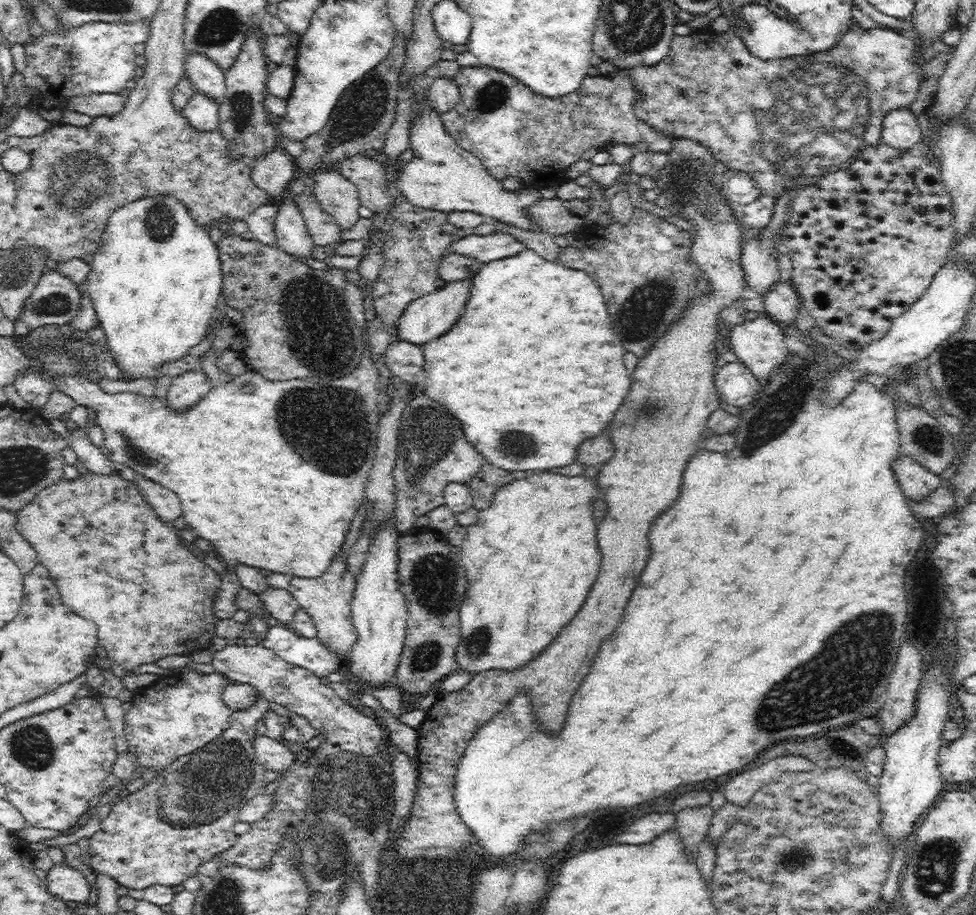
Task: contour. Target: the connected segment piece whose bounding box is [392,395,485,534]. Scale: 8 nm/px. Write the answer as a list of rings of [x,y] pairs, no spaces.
[[[428,396],[408,400],[398,434],[398,450],[392,476],[395,484],[395,509],[392,523],[400,534],[414,527],[418,516],[444,505],[444,489],[450,483],[467,483],[482,468],[485,456],[478,452],[462,432],[456,416]]]

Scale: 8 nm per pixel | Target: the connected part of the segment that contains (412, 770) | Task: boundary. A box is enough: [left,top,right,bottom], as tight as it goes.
[390,750,418,822]

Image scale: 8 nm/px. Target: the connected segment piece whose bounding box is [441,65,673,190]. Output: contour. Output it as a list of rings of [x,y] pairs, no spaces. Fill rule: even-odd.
[[[486,65],[461,67],[453,79],[460,89],[460,100],[454,108],[441,114],[444,129],[462,149],[482,161],[485,170],[500,182],[512,176],[523,181],[525,187],[537,190],[544,186],[562,185],[569,180],[566,175],[569,167],[581,160],[587,150],[597,148],[604,151],[616,143],[631,147],[640,142],[648,143],[648,153],[670,153],[673,150],[672,138],[636,117],[634,106],[641,94],[632,84],[627,69],[619,68],[608,76],[586,75],[578,90],[554,98],[536,94],[530,87],[516,82],[510,74]]]

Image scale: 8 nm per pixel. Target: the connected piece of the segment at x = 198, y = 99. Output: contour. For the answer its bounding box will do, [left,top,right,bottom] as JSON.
[182,91,219,132]

